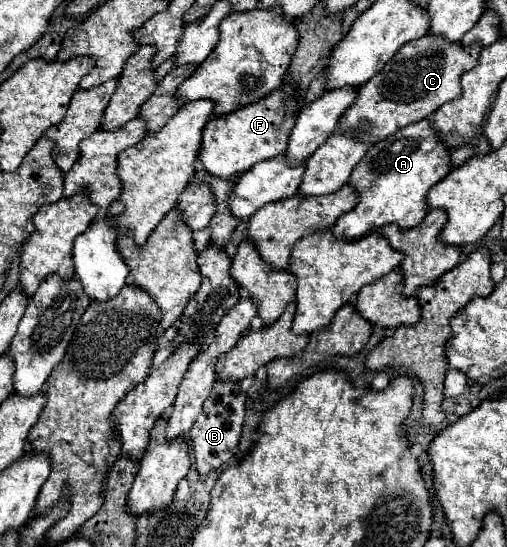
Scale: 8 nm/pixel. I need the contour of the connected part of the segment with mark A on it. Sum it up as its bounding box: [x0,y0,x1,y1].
[334,119,450,239]

